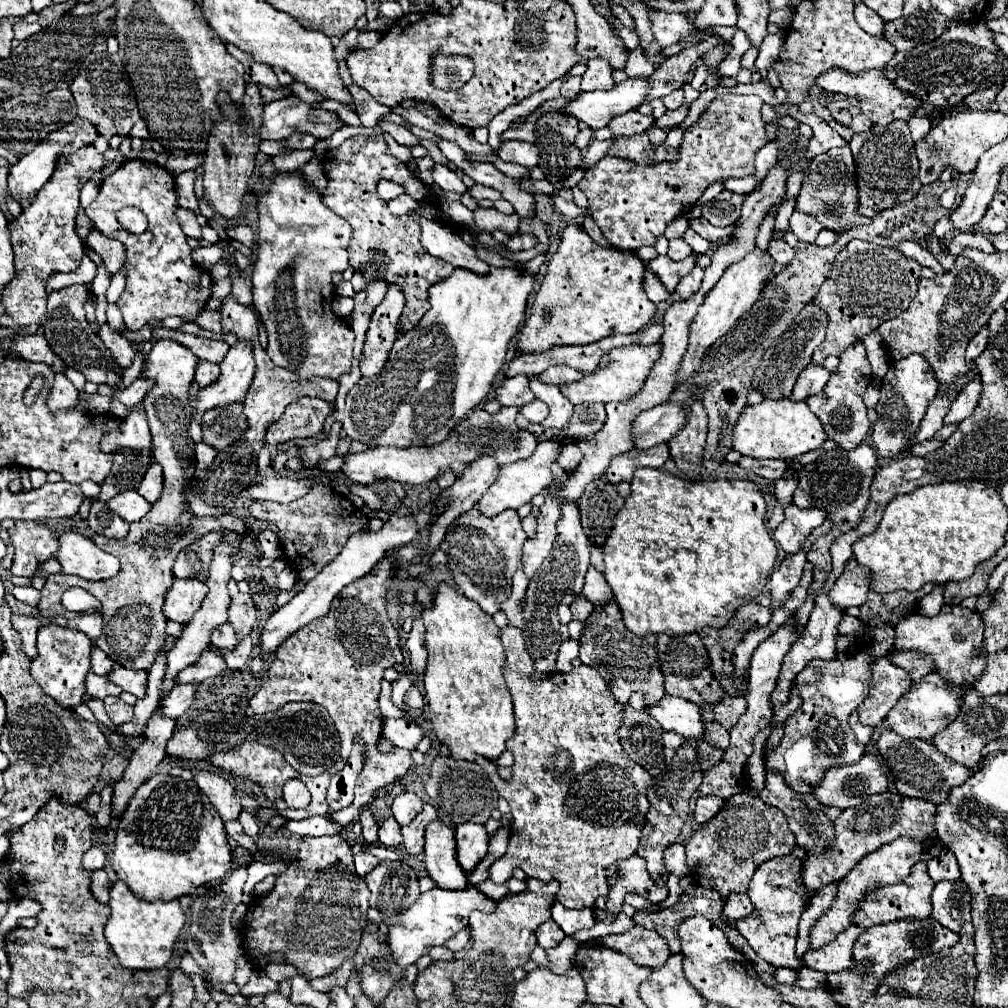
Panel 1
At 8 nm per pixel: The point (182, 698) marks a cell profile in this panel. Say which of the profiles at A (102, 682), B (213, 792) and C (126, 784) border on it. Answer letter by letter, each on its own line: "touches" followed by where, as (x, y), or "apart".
A: apart
B: apart
C: touches (167, 716)

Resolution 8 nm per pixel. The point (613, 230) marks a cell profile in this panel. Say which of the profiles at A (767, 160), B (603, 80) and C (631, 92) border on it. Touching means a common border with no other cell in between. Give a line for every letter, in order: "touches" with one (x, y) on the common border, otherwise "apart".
A: touches (755, 156)
B: apart
C: apart

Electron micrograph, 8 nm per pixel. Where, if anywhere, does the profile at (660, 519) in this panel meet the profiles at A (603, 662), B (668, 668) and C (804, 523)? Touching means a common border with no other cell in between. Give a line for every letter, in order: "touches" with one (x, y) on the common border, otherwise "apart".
A: touches (627, 627)
B: touches (677, 635)
C: touches (774, 539)

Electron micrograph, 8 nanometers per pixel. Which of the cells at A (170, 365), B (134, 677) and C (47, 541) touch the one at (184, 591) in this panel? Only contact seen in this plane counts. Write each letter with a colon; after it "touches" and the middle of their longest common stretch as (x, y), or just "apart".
A: touches (164, 599)
B: apart
C: apart

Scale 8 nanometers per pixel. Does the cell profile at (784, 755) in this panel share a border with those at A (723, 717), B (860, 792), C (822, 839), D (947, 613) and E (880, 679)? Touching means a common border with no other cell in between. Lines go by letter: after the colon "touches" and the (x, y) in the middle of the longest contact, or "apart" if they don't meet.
A: apart
B: touches (838, 767)
C: touches (787, 783)
D: touches (894, 636)
E: touches (870, 679)

